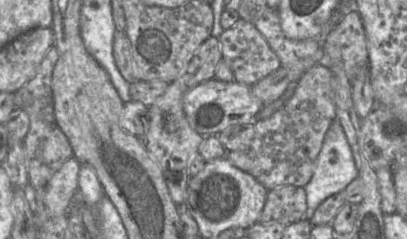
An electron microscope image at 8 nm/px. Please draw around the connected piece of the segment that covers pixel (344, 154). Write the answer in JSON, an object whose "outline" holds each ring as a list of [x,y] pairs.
{"outline":[[[334,120],[328,128],[322,148],[318,154],[314,172],[310,181],[304,186],[307,199],[306,220],[311,219],[316,208],[329,196],[343,191],[358,176],[350,145],[341,124]]]}

